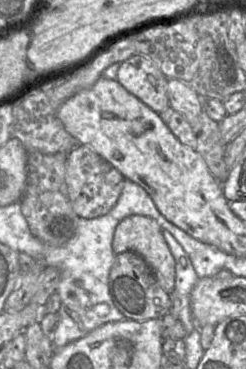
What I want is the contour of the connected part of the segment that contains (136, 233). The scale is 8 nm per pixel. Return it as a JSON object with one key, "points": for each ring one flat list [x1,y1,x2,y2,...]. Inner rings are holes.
{"points":[[131,215,116,227,112,241,115,255,133,251,140,255,153,270,165,292,175,288,175,260,162,234,162,228,153,219]]}

